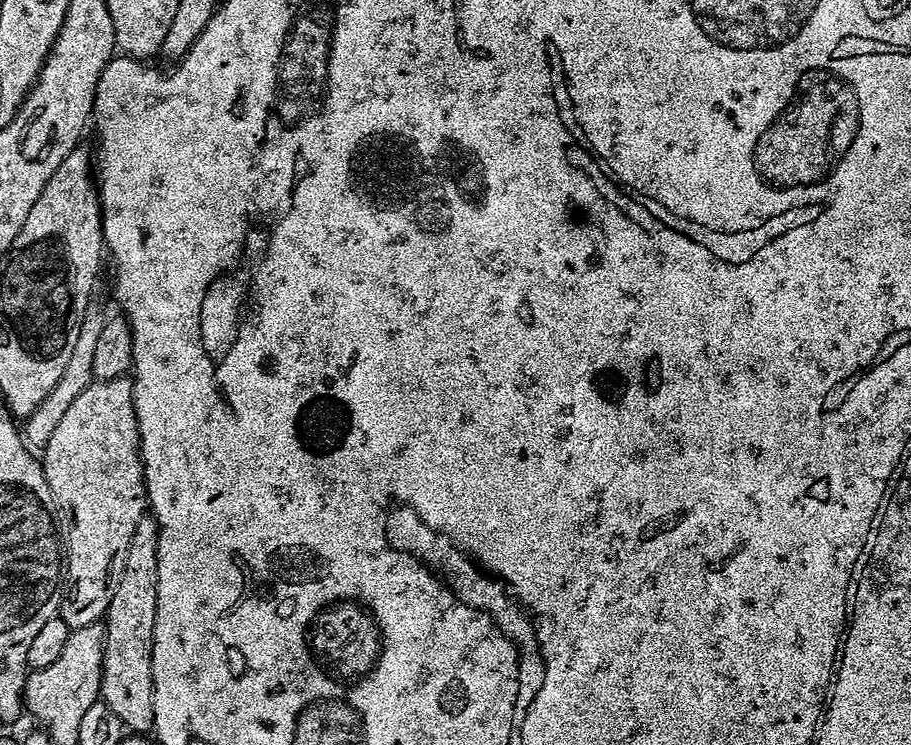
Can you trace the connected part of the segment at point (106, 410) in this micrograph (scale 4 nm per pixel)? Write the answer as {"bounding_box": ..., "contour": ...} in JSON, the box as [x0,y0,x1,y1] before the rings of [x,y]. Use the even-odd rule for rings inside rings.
{"bounding_box":[42,375,148,630],"contour":[[[127,375],[119,376],[116,380],[96,380],[91,383],[88,388],[82,390],[78,398],[74,399],[73,405],[63,415],[62,422],[55,427],[54,434],[51,435],[48,444],[42,449],[42,463],[52,501],[56,503],[59,519],[63,523],[64,520],[68,523],[68,533],[65,531],[62,536],[62,544],[66,549],[66,595],[60,601],[58,614],[64,619],[69,630],[103,621],[110,606],[110,598],[114,598],[118,578],[122,578],[122,566],[126,562],[126,546],[130,546],[130,537],[134,534],[138,522],[146,514],[148,508],[148,491],[144,485],[144,460],[140,456],[140,431],[138,430],[138,418],[132,397],[132,386],[133,381]]]}

